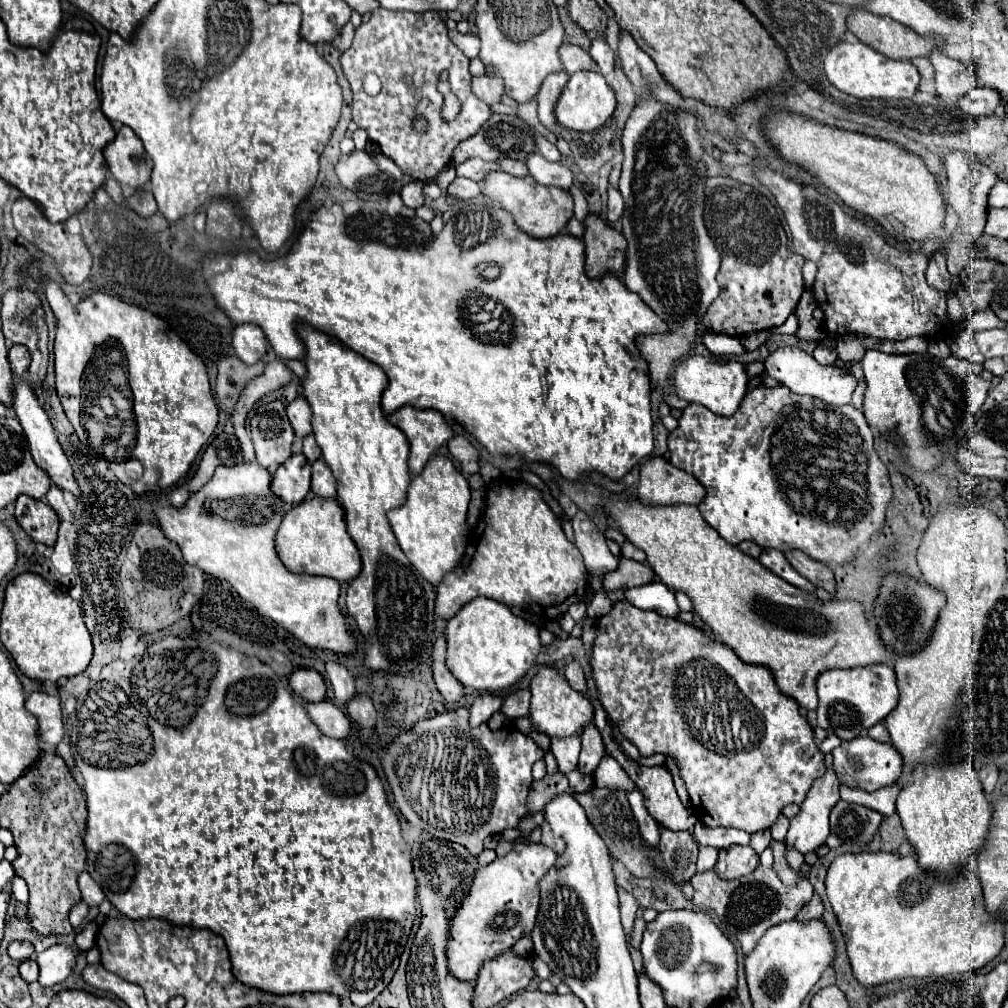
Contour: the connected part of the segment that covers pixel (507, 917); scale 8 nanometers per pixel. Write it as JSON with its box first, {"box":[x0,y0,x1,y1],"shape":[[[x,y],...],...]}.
{"box":[446,842,556,982],"shape":[[[514,842],[514,848],[502,856],[496,858],[492,864],[478,868],[474,874],[474,880],[470,884],[468,894],[462,898],[462,902],[456,906],[454,916],[450,918],[448,926],[448,944],[446,944],[446,962],[448,972],[464,982],[476,982],[476,972],[482,966],[482,960],[488,960],[490,956],[498,956],[498,952],[504,952],[506,948],[512,948],[520,936],[530,934],[534,928],[534,920],[538,914],[538,880],[548,872],[550,866],[556,862],[556,852],[544,844],[534,842]]]}

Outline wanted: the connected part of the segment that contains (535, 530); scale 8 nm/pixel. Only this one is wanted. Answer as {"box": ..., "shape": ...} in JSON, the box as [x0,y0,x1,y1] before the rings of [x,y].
{"box":[436,482,588,620],"shape":[[[492,482],[486,490],[486,510],[480,518],[480,536],[472,548],[472,554],[464,554],[464,560],[460,566],[454,568],[448,576],[442,578],[436,590],[436,614],[442,620],[450,620],[464,604],[474,600],[476,596],[486,596],[494,598],[502,604],[508,606],[522,606],[533,615],[544,616],[549,619],[557,619],[566,613],[566,608],[570,604],[570,598],[582,598],[586,584],[588,584],[588,574],[586,566],[582,562],[582,556],[578,548],[564,536],[560,520],[556,514],[550,510],[550,506],[542,500],[542,494],[532,488],[526,482],[518,482],[514,486],[508,484],[496,484]]]}

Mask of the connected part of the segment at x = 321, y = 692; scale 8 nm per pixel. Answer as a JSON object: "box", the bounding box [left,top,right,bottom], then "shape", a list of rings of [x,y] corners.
{"box":[290,670,326,702],"shape":[[[294,670],[290,676],[290,686],[306,702],[322,702],[326,698],[324,678],[316,670]]]}

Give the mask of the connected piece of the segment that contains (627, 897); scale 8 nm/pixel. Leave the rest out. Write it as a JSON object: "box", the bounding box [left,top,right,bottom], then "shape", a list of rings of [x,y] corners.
{"box":[618,888,638,932],"shape":[[[618,888],[618,896],[620,896],[620,910],[622,910],[622,926],[626,932],[630,932],[636,910],[638,910],[638,900],[624,888]]]}

